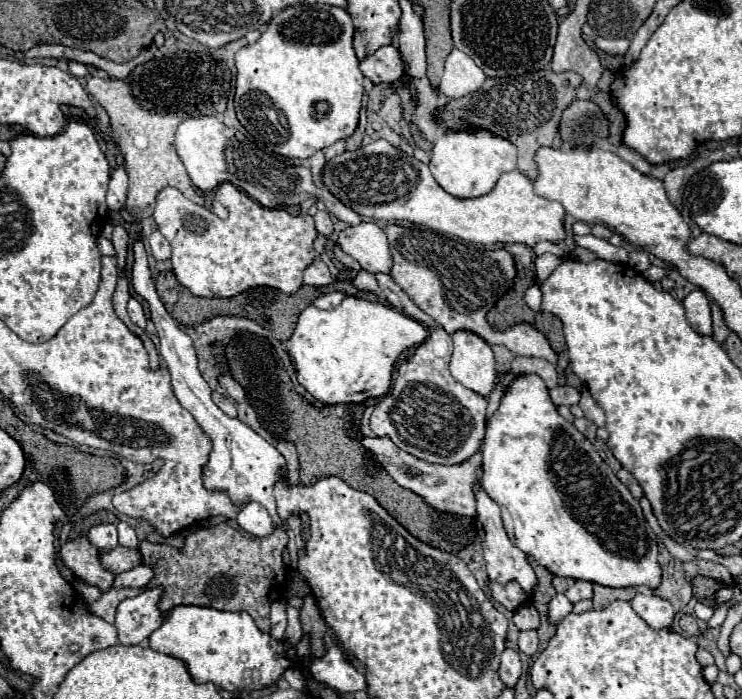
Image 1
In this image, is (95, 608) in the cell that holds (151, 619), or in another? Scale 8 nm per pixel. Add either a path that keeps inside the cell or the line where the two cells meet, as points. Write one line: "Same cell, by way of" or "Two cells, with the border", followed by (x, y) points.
Two cells, with the border (114, 624), (119, 603), (125, 599), (136, 597), (143, 589)

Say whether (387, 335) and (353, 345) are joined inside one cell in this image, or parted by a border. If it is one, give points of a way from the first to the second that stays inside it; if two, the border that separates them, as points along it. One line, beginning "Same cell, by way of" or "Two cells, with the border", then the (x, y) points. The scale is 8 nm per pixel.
Same cell, by way of (369, 338)

